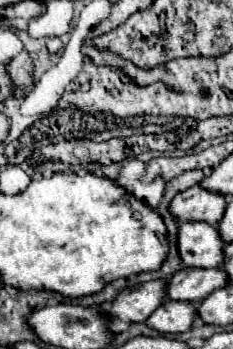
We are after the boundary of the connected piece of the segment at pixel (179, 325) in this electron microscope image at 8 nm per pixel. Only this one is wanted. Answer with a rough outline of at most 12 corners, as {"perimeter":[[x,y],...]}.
{"perimeter":[[166,301],[148,317],[158,333],[184,333],[198,317],[190,301]]}

